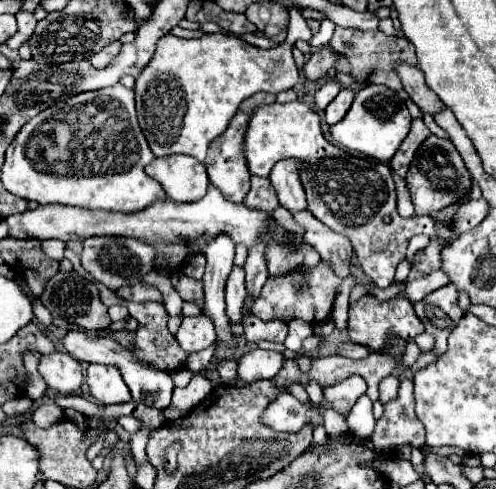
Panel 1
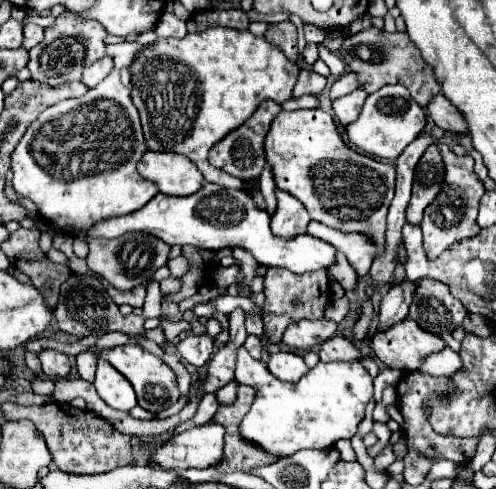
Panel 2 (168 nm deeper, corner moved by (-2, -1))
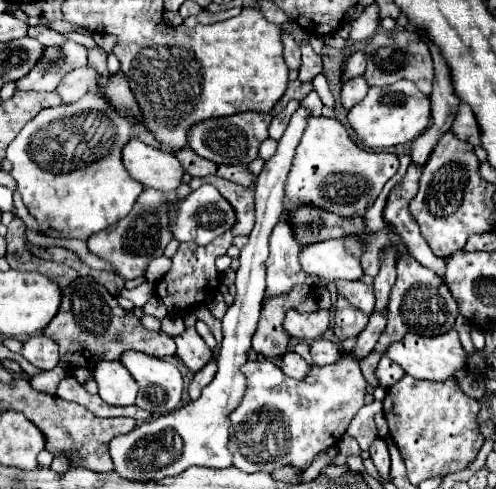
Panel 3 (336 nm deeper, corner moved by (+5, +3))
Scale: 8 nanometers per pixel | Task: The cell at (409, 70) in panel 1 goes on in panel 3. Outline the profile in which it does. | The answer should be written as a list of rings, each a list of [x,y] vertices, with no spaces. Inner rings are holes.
[[[460,104],[460,110],[450,126],[450,132],[456,134],[456,138],[460,138],[462,142],[468,142],[472,146],[480,144],[480,134],[478,134],[478,126],[476,126],[476,118],[472,116],[472,110],[468,104]]]

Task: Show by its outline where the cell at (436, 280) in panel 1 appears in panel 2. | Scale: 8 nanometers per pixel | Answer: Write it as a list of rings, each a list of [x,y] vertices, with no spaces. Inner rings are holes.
[[[401,282],[397,286],[393,286],[381,300],[381,310],[379,310],[379,322],[377,322],[377,330],[389,330],[393,324],[401,322],[407,318],[409,312],[409,304],[413,298],[413,290],[415,290],[415,282]]]

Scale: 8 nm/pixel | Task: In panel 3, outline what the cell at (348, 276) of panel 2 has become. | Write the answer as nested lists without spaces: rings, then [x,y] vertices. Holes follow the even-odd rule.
[[[338,294],[336,314],[334,314],[334,334],[340,340],[346,340],[350,336],[358,336],[366,324],[368,324],[368,314],[356,310],[342,294]]]

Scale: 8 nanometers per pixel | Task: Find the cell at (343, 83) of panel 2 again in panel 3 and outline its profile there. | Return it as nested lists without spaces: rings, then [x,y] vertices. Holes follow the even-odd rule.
[[[358,50],[354,52],[350,58],[348,58],[348,66],[344,66],[344,74],[342,74],[342,84],[348,82],[350,78],[356,78],[356,76],[362,76],[366,70],[366,58],[364,58],[364,52]]]

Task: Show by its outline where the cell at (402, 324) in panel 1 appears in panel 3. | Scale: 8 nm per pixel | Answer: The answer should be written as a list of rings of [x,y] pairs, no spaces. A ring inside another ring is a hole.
[[[450,330],[448,334],[440,334],[440,336],[418,336],[418,334],[406,334],[400,342],[394,342],[392,346],[388,346],[388,350],[384,352],[384,356],[388,356],[392,362],[400,364],[402,370],[414,378],[428,378],[428,380],[446,380],[450,378],[456,370],[466,366],[466,352],[458,340],[456,330]]]

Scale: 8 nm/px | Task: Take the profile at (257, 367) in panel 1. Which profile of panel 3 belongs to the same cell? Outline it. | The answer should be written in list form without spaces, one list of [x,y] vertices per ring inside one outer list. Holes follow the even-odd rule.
[[[286,352],[280,360],[280,370],[290,378],[304,378],[306,372],[310,370],[310,364],[306,364],[304,358],[298,356],[296,352]]]

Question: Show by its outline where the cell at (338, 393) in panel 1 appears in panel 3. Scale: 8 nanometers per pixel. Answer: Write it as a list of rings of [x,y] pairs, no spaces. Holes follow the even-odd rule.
[[[344,354],[338,362],[328,366],[312,366],[308,376],[302,380],[288,378],[270,360],[248,360],[242,366],[242,374],[248,380],[248,388],[240,406],[230,414],[228,442],[228,450],[234,454],[234,466],[242,472],[272,472],[284,464],[292,464],[300,470],[308,468],[318,452],[324,452],[340,440],[340,436],[348,430],[350,420],[364,406],[366,378],[362,376],[358,360],[352,354]]]

